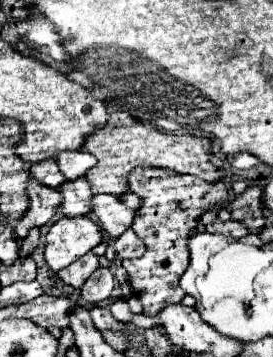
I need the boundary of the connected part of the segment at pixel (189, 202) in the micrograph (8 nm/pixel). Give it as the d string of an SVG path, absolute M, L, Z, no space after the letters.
M157 167L133 169L133 173L129 173L129 185L131 185L131 191L137 193L143 201L141 209L135 215L133 231L137 233L137 237L141 237L145 241L147 251L139 259L125 259L123 267L129 273L129 285L133 287L133 295L137 295L139 301L143 303L143 313L157 315L161 309L165 309L165 305L181 303L185 293L179 287L179 277L183 275L183 271L189 265L189 247L187 247L189 231L195 229L195 223L199 221L199 217L205 211L209 211L211 207L223 209L229 203L229 189L223 181L221 183L207 183L195 175L181 175L181 173L175 173L169 169L157 169Z

